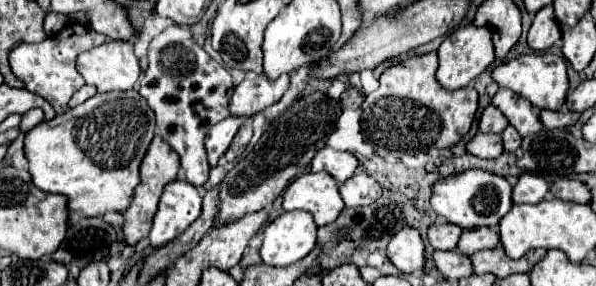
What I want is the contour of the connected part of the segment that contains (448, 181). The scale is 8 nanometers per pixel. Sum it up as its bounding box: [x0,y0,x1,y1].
[431,170,513,228]

